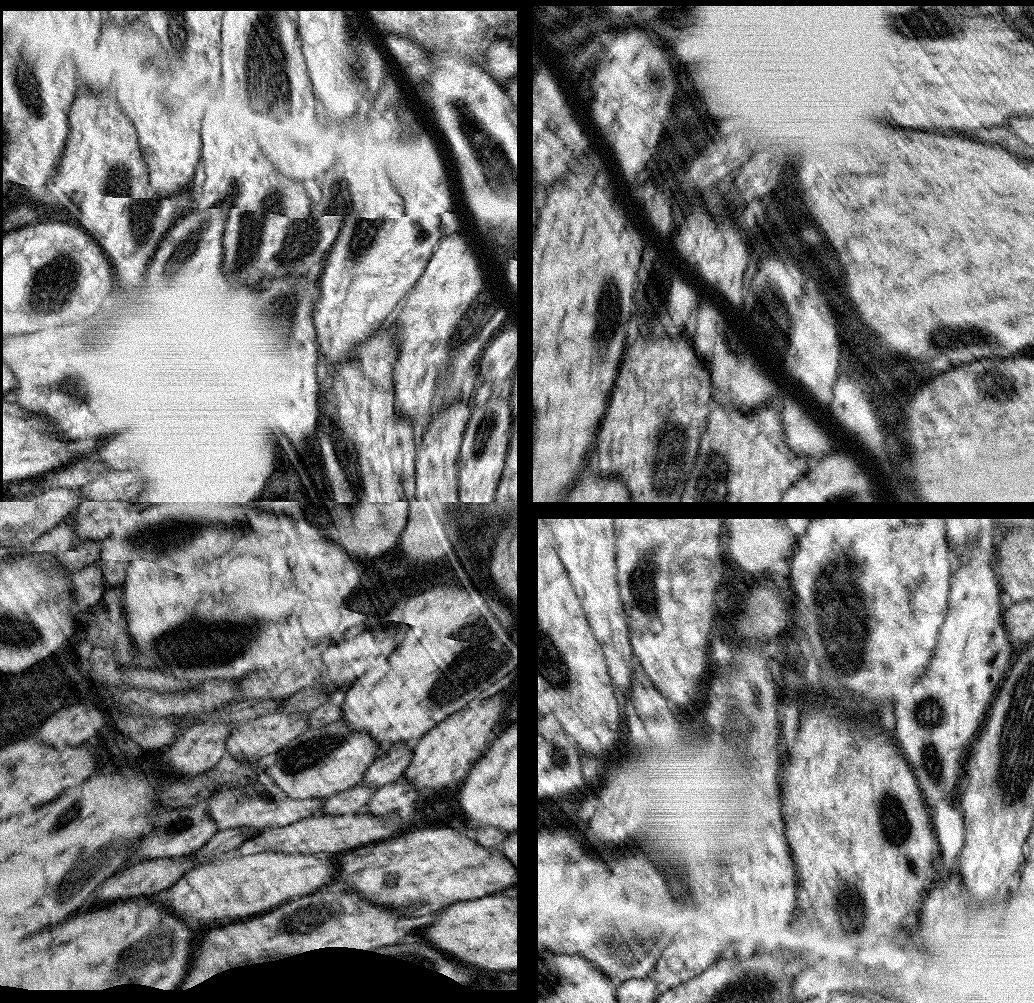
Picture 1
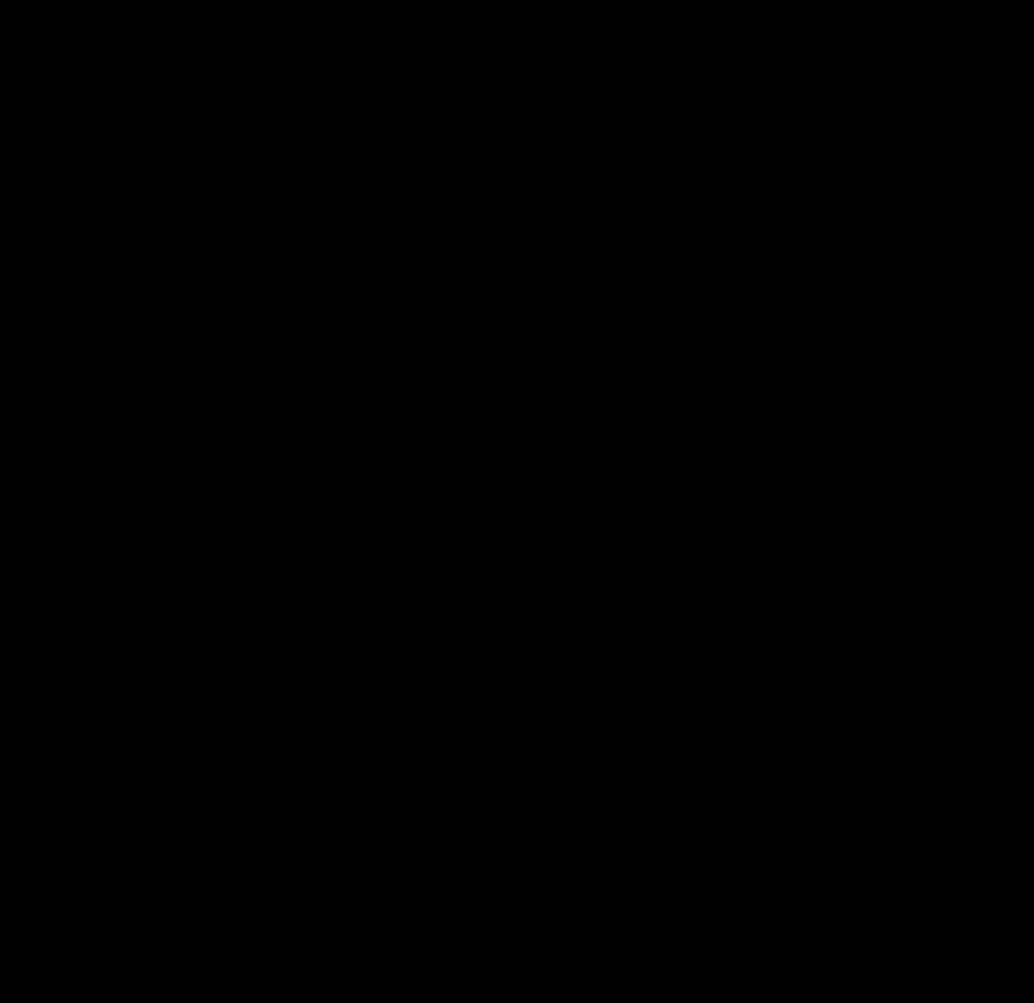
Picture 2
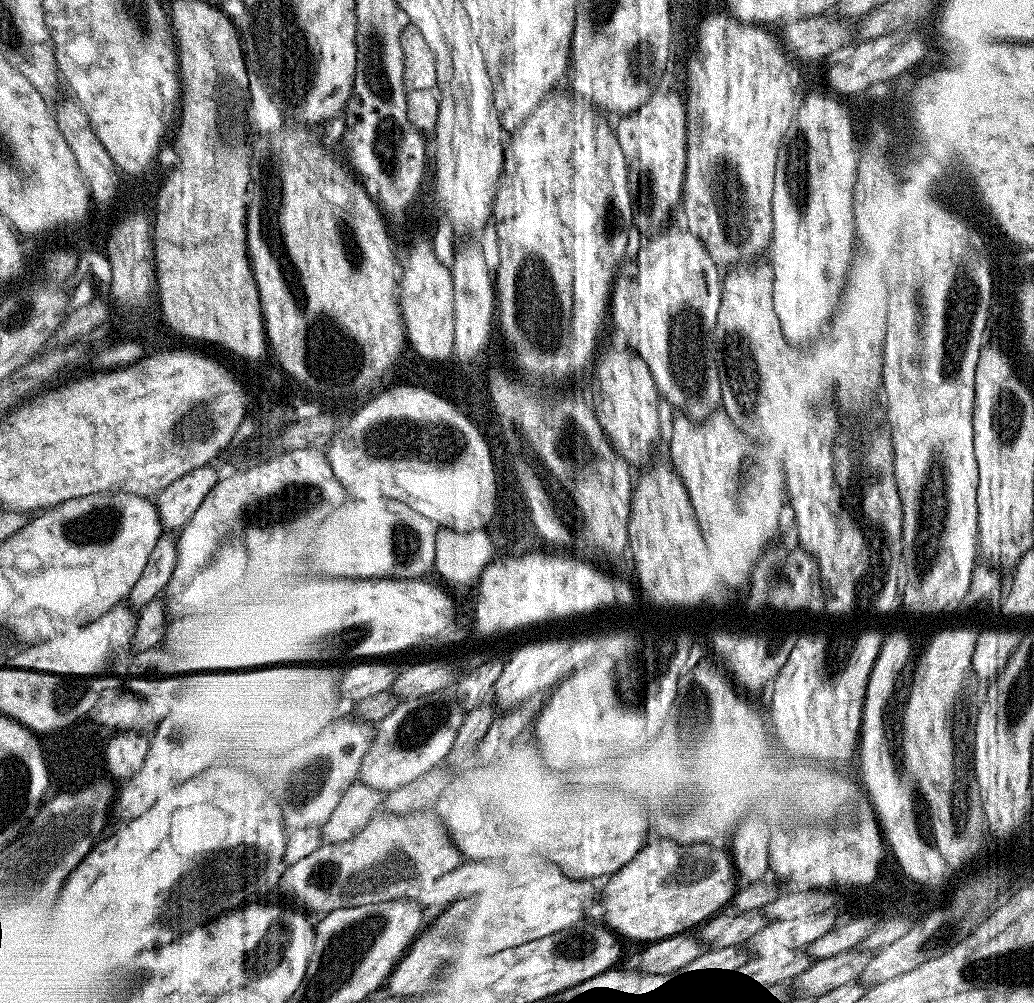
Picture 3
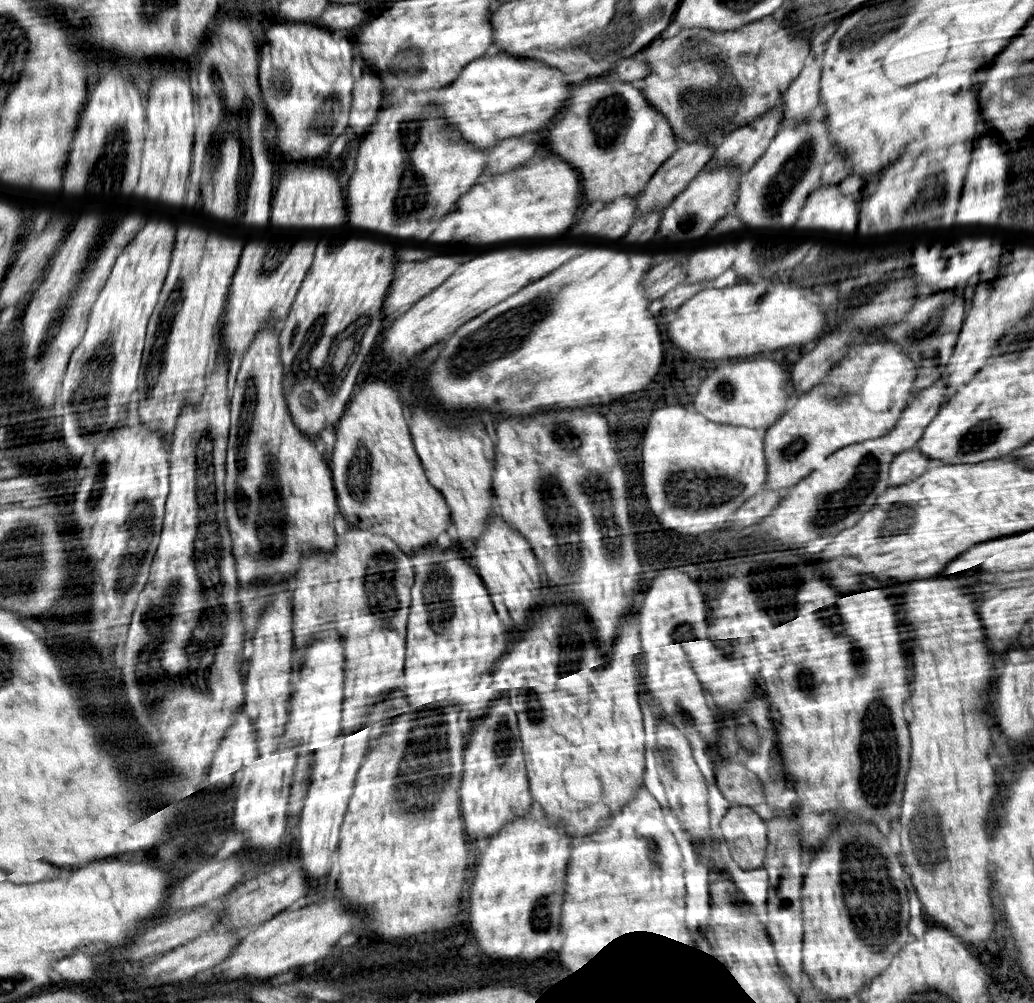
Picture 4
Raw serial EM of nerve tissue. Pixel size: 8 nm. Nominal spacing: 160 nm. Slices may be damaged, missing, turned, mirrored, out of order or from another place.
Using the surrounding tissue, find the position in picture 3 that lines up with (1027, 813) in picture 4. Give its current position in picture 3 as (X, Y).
(124, 95)

